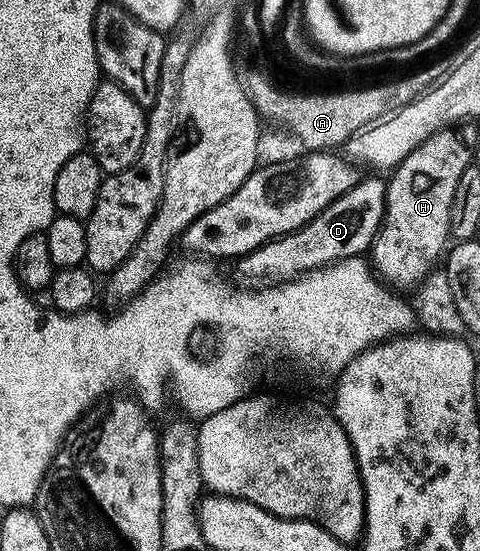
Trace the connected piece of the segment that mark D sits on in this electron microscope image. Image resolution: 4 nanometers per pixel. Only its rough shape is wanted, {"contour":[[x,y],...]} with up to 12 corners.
{"contour":[[363,176],[300,229],[239,258],[252,287],[361,256],[387,182]]}

